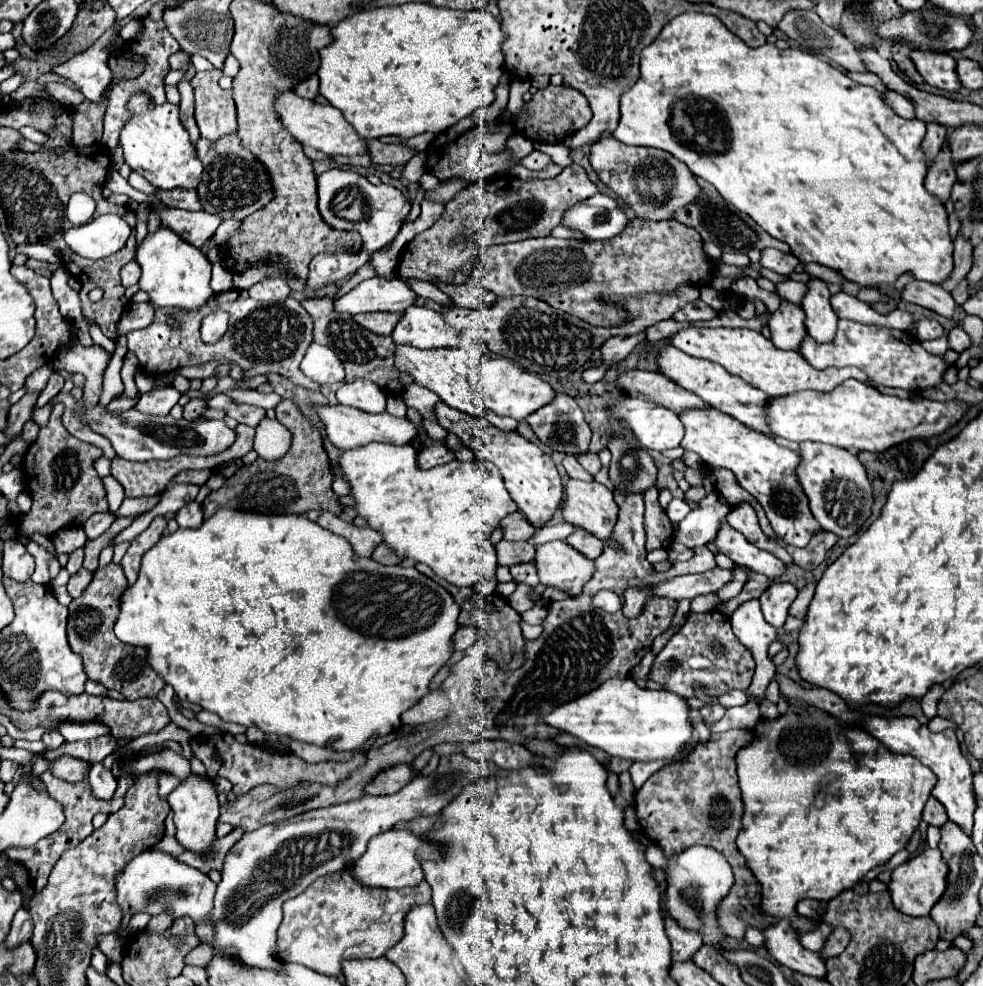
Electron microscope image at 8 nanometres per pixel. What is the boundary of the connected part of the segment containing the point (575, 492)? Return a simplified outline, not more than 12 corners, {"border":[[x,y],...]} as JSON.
{"border":[[566,479],[564,521],[606,541],[618,517],[612,491]]}

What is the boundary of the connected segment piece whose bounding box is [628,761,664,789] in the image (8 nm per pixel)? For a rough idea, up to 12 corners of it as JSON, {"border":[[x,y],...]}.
{"border":[[662,761],[650,765],[632,763],[630,775],[638,789],[654,771],[664,767]]}

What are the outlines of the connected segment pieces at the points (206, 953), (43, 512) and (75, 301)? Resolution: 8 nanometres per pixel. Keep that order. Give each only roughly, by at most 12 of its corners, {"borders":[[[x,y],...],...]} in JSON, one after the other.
{"borders":[[[196,947],[184,957],[186,965],[204,967],[210,961],[210,947]],[[50,423],[22,459],[32,509],[20,537],[54,535],[108,511],[90,457],[102,451]],[[64,267],[52,271],[52,295],[64,317],[84,321],[78,291]]]}

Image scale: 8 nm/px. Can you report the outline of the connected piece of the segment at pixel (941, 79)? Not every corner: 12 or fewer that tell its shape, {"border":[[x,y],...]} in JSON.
{"border":[[910,49],[928,85],[960,89],[956,61],[944,51]]}

